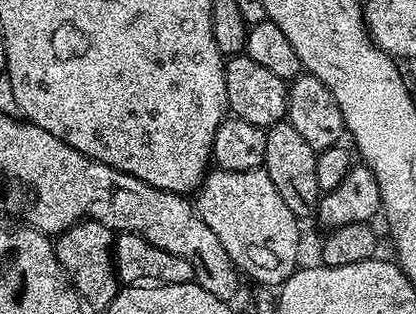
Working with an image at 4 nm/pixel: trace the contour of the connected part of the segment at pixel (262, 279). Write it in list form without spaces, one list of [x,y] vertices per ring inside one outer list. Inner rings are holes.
[[[211,168],[196,190],[197,197],[200,219],[204,219],[216,239],[220,239],[234,266],[245,276],[247,273],[252,282],[280,287],[299,268],[299,218],[288,211],[284,199],[280,199],[280,191],[272,187],[272,179],[268,179],[265,168],[239,173]]]

